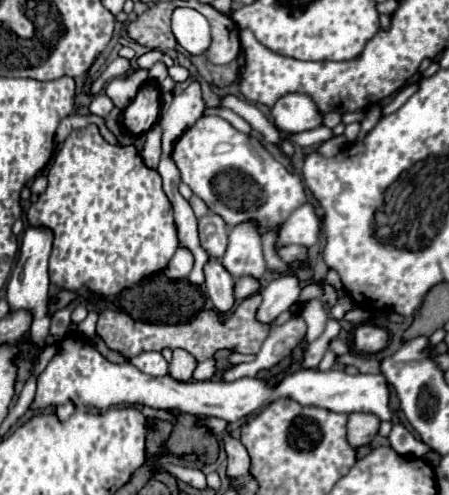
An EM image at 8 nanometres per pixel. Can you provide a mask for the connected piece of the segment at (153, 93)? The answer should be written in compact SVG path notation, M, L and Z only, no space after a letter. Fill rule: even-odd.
M145 83L137 91L135 99L121 113L121 125L125 133L131 135L147 133L159 121L159 109L161 109L159 89L151 83Z

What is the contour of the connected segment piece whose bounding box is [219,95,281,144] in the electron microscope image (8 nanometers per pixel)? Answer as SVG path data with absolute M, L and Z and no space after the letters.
M223 95L223 97L219 97L219 103L221 103L221 107L227 107L227 109L235 111L237 115L241 115L255 131L259 131L259 135L265 137L265 142L272 144L280 142L280 131L255 105L247 103L245 99L239 99L235 95Z

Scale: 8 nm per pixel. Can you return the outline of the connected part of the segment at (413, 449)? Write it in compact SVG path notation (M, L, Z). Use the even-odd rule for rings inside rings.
M395 423L393 425L393 429L391 429L391 433L389 433L389 443L391 443L391 447L397 451L397 453L401 453L401 455L405 455L405 457L423 457L423 455L427 455L431 449L429 449L429 445L425 445L421 439L417 439L405 425L401 425L401 423Z

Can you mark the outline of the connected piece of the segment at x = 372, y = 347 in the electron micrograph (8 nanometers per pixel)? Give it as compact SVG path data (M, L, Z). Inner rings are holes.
M363 323L353 331L353 347L357 353L363 353L363 355L375 355L383 351L387 341L389 341L389 333L375 325Z

